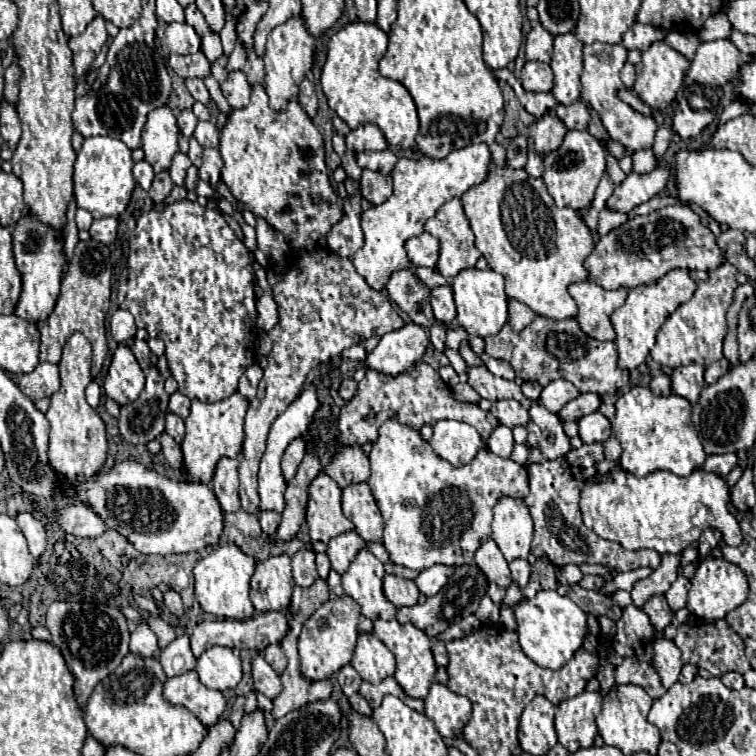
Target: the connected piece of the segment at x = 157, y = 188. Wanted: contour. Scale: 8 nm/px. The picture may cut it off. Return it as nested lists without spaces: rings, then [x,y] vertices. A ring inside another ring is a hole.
[[[164,170],[164,172],[160,172],[156,178],[154,178],[154,182],[152,182],[152,188],[148,190],[148,194],[150,194],[150,198],[154,200],[154,202],[164,202],[164,198],[170,194],[170,190],[172,190],[172,180],[170,180],[170,174]]]

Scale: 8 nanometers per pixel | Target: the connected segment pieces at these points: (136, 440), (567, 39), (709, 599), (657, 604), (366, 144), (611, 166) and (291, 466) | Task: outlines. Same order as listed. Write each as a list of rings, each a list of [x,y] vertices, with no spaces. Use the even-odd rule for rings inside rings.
[[[152,366],[144,372],[146,386],[138,400],[120,408],[118,430],[124,440],[132,444],[148,444],[164,432],[164,416],[168,406],[168,394],[164,392],[164,380]]]
[[[574,34],[554,36],[554,56],[550,66],[554,70],[554,98],[564,106],[570,106],[580,100],[582,42]]]
[[[710,558],[706,562],[700,562],[692,578],[692,588],[688,592],[686,608],[704,620],[720,620],[730,610],[738,608],[746,598],[748,598],[748,580],[744,572],[736,564],[726,562],[724,558]]]
[[[664,596],[650,598],[646,602],[646,606],[644,606],[644,612],[650,616],[650,622],[654,624],[656,630],[664,630],[672,620],[672,610],[670,610],[670,606],[668,606]]]
[[[366,124],[366,126],[352,130],[346,136],[346,146],[356,154],[366,152],[366,150],[386,150],[388,148],[386,138],[374,124]]]
[[[606,152],[606,164],[608,164],[608,168],[606,168],[606,172],[608,172],[608,176],[614,180],[614,184],[618,186],[624,178],[626,178],[626,174],[620,170],[620,166],[618,166],[618,160],[614,158],[614,156],[610,156],[610,152]]]
[[[292,440],[284,452],[284,458],[282,458],[282,476],[286,482],[290,482],[294,478],[296,468],[302,462],[302,458],[304,458],[304,442]]]

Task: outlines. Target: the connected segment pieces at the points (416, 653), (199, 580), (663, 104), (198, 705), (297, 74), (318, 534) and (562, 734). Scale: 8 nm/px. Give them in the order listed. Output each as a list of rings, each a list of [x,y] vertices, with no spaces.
[[[376,620],[374,634],[388,646],[388,650],[396,656],[396,682],[410,698],[426,698],[430,686],[436,682],[436,662],[430,650],[430,638],[418,630],[414,624],[398,624],[396,620]]]
[[[230,542],[216,548],[206,558],[202,558],[194,568],[194,588],[200,608],[220,618],[232,618],[232,620],[252,618],[254,606],[250,602],[248,592],[250,592],[250,578],[254,574],[254,566],[256,566],[254,560]]]
[[[654,42],[642,52],[642,62],[636,66],[634,92],[652,108],[666,110],[680,90],[690,62],[666,46],[664,42]]]
[[[196,670],[168,678],[168,682],[164,684],[164,698],[170,704],[186,706],[206,726],[212,726],[214,722],[218,722],[218,718],[226,708],[224,694],[220,690],[206,688],[198,680]]]
[[[290,18],[288,22],[276,26],[266,44],[264,54],[264,68],[266,68],[266,94],[270,96],[270,108],[276,112],[282,112],[290,100],[298,96],[298,84],[304,80],[306,72],[312,68],[314,60],[314,38],[304,28],[302,18]]]
[[[318,474],[308,490],[308,506],[306,506],[306,522],[308,534],[312,542],[328,542],[330,538],[354,530],[354,524],[342,514],[340,508],[342,490],[328,476]]]
[[[582,692],[576,698],[564,700],[556,706],[558,744],[568,752],[590,748],[598,734],[596,716],[600,714],[600,692]]]

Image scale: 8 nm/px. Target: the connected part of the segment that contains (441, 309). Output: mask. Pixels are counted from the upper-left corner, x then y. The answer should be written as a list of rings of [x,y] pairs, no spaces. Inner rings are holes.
[[[438,286],[432,290],[432,308],[438,320],[450,324],[456,318],[456,306],[452,298],[452,288],[450,286]]]

